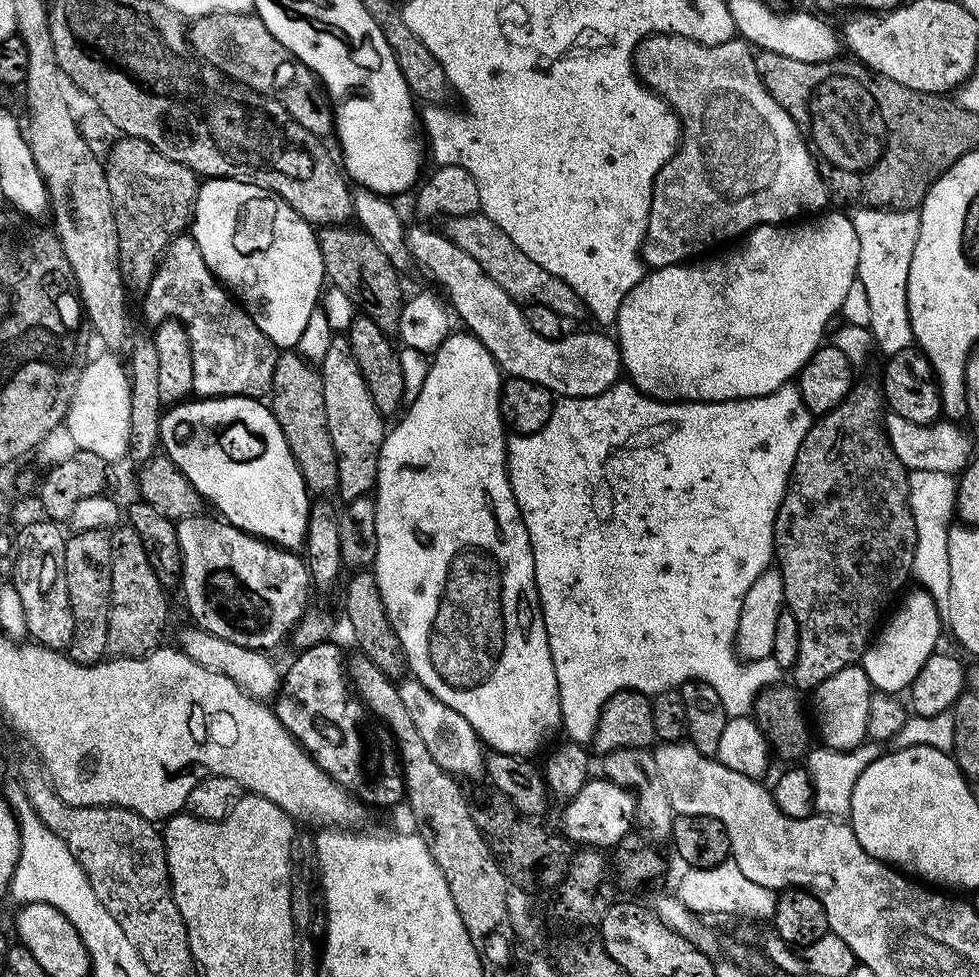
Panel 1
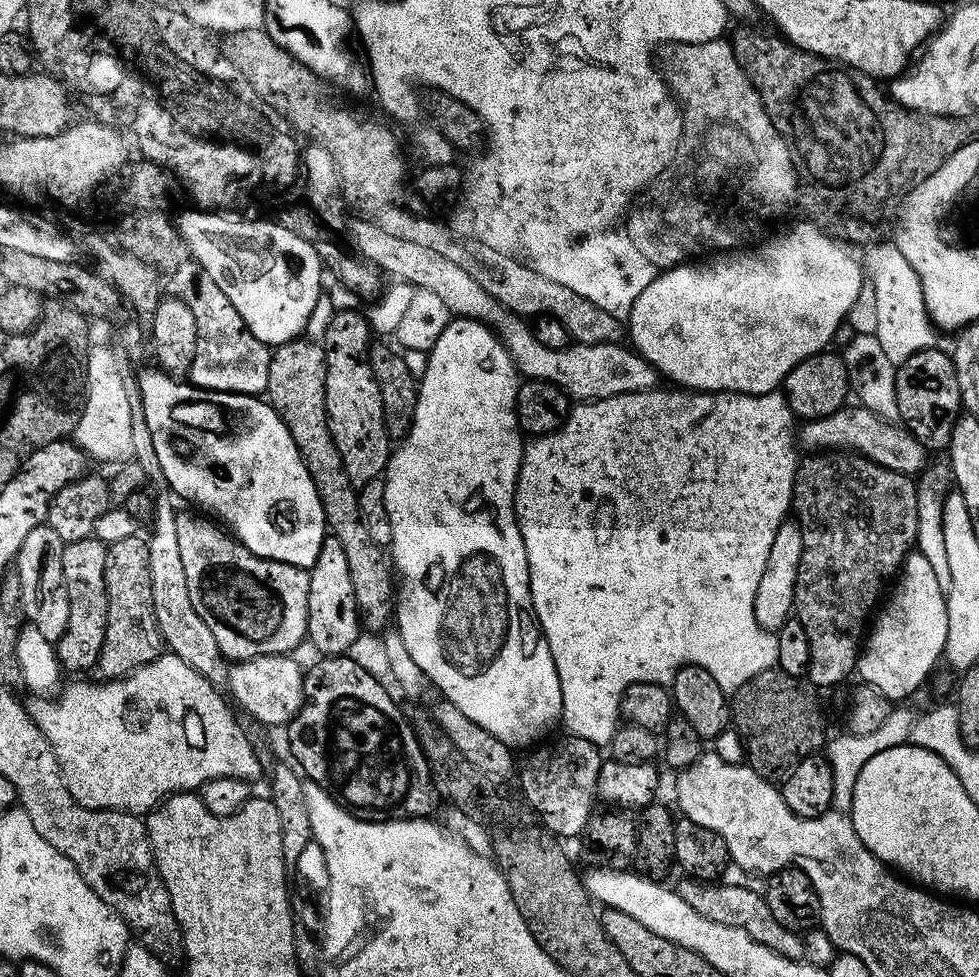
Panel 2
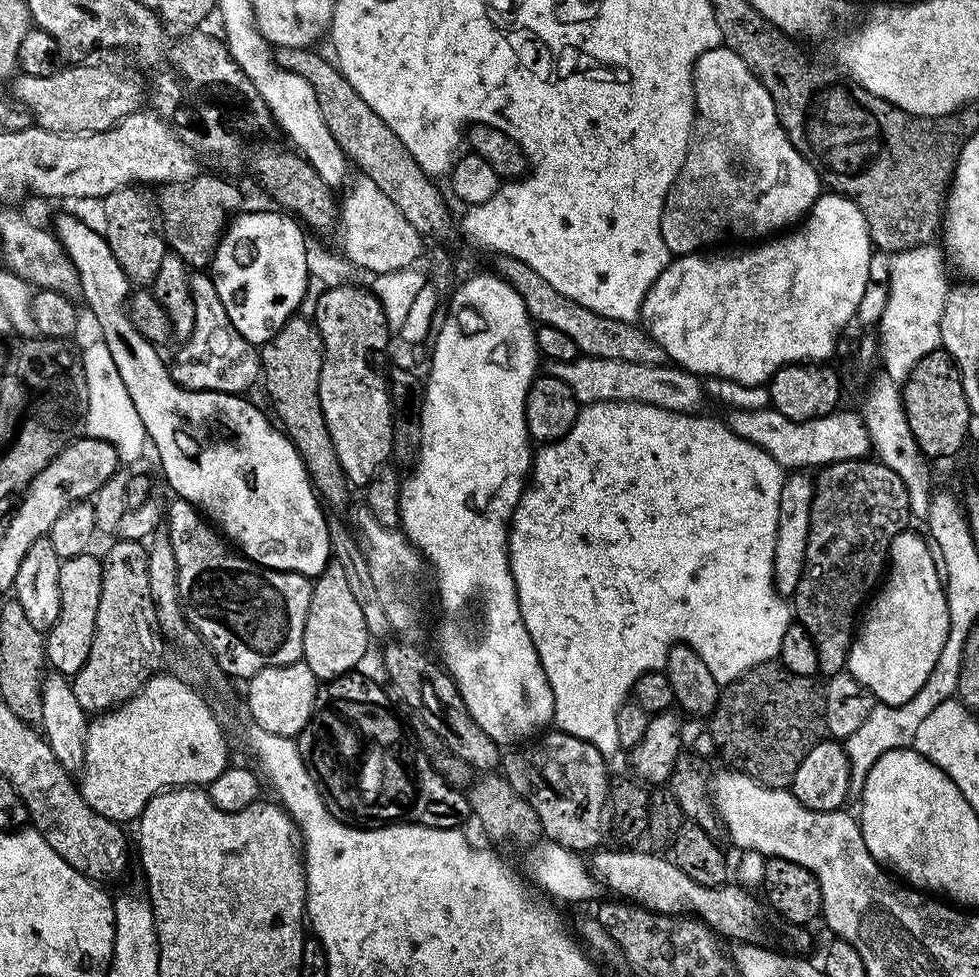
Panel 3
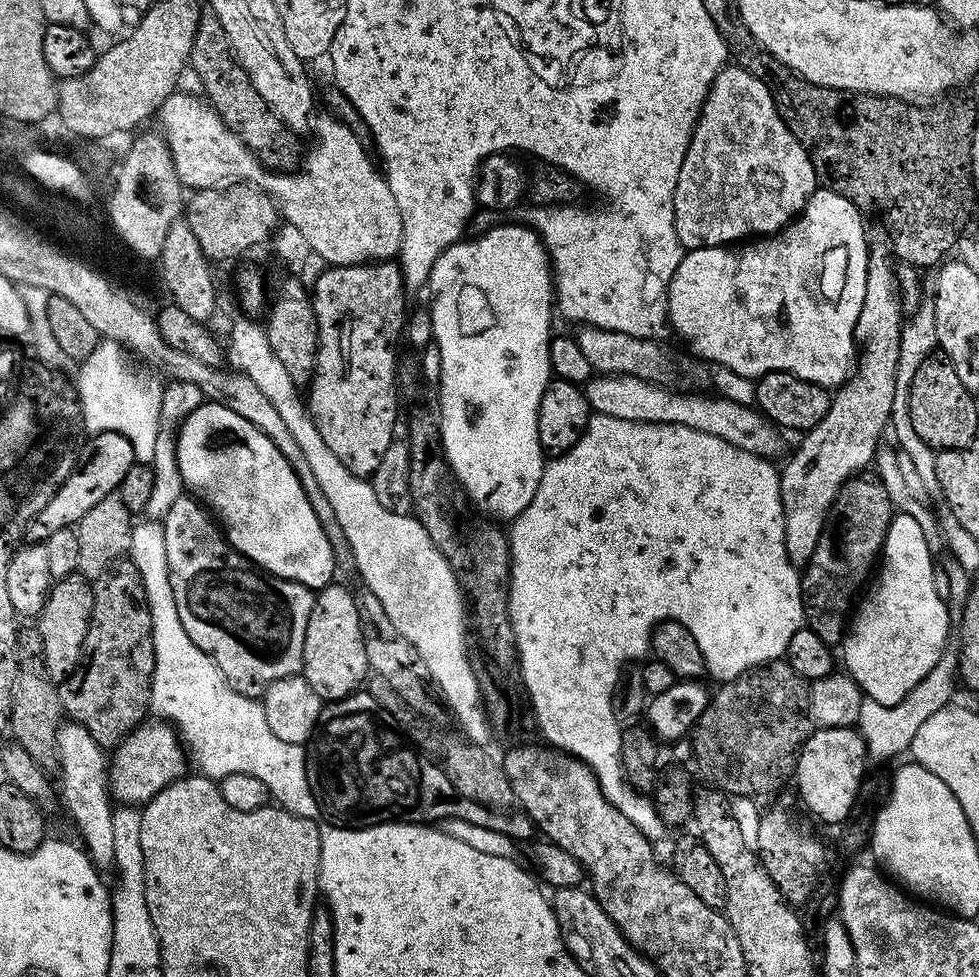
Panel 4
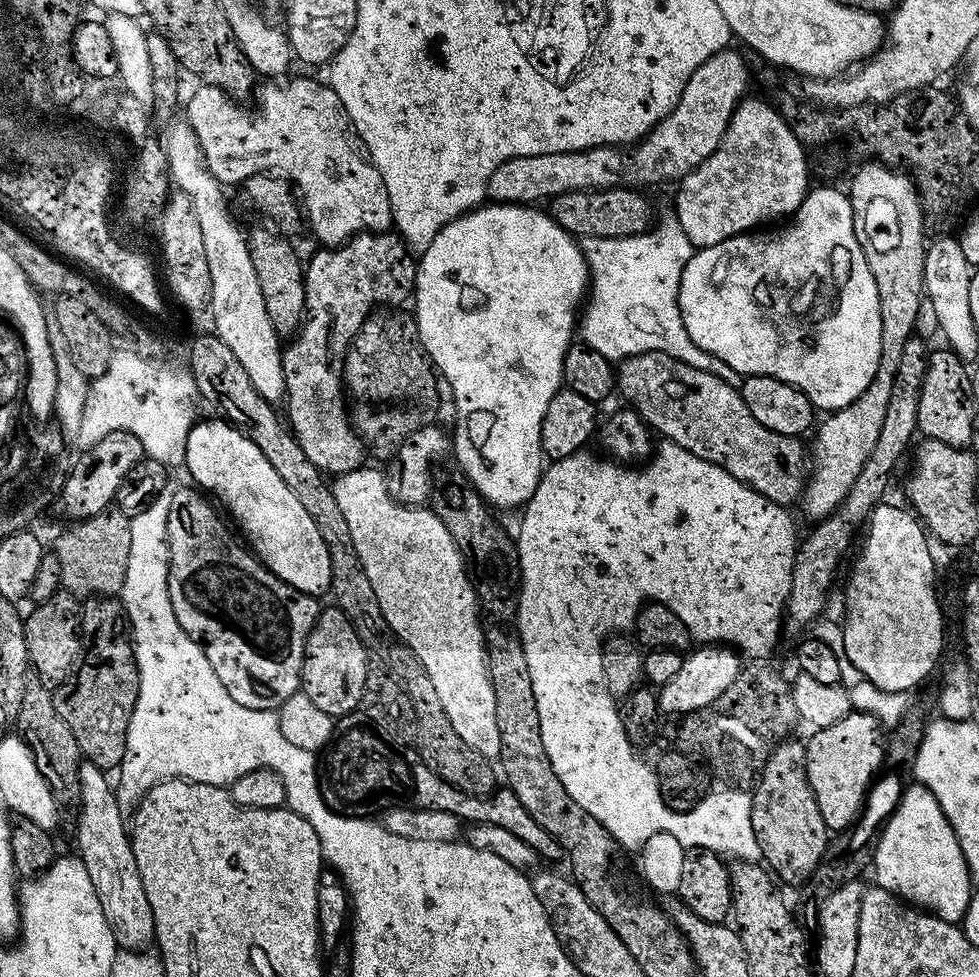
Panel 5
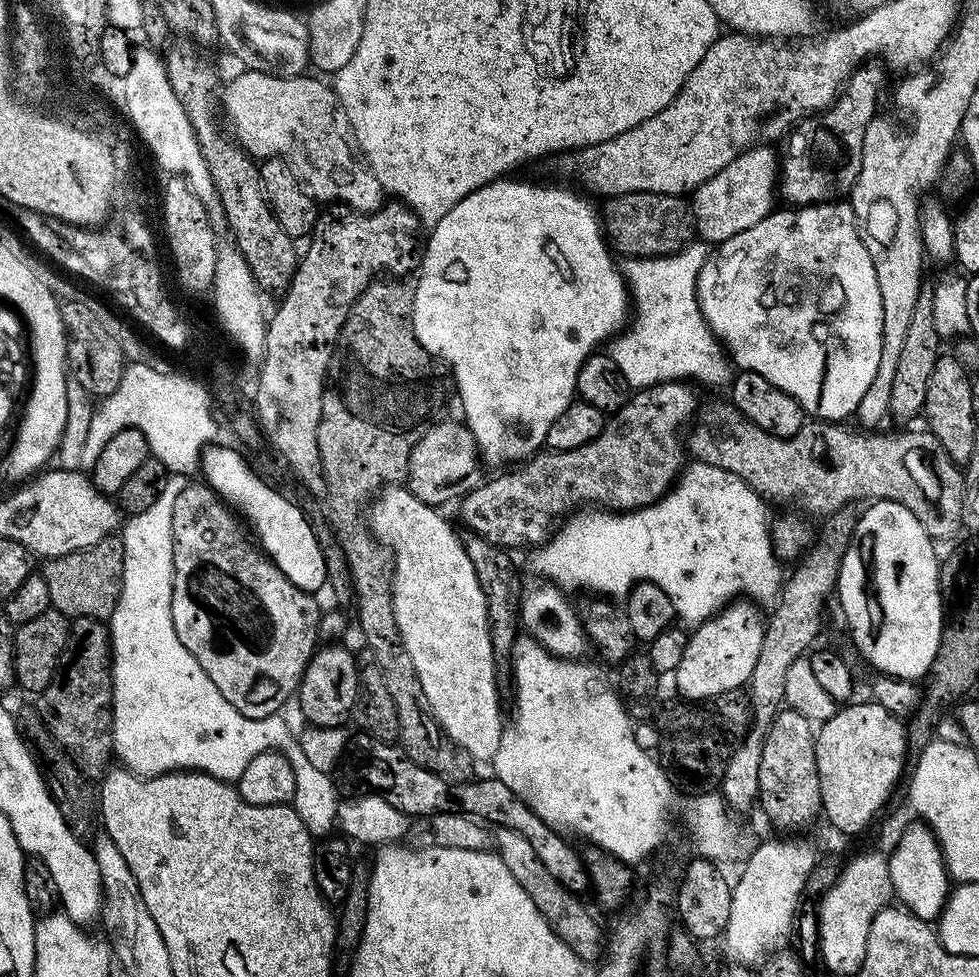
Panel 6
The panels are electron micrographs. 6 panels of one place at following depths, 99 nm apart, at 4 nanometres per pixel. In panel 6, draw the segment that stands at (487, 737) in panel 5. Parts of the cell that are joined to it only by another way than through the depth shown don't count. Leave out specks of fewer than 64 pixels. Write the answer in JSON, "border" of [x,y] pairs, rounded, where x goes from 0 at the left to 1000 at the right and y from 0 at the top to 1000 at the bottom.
{"border":[[[398,495],[387,501],[386,507],[379,513],[374,524],[374,532],[380,542],[380,548],[392,558],[400,567],[400,619],[402,620],[402,633],[407,645],[411,649],[411,657],[419,669],[419,678],[423,678],[423,686],[427,690],[427,698],[431,698],[431,706],[437,715],[436,724],[440,732],[444,733],[449,740],[449,746],[458,752],[472,768],[476,768],[482,773],[483,779],[501,780],[511,763],[511,756],[515,750],[517,741],[511,738],[511,708],[507,705],[509,693],[507,691],[507,675],[503,668],[503,654],[498,644],[498,621],[496,612],[492,608],[492,600],[488,596],[488,588],[484,588],[484,579],[480,579],[480,571],[474,562],[474,554],[466,545],[448,528],[446,521],[440,516],[431,514],[423,510],[421,503],[416,497],[409,495]]]}

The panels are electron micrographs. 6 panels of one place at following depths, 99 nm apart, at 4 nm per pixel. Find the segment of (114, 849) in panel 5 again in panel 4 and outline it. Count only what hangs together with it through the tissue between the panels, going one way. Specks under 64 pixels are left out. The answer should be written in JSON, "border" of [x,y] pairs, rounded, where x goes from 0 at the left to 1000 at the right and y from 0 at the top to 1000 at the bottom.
{"border":[[[65,739],[59,747],[57,777],[59,791],[61,790],[61,811],[65,814],[65,823],[69,826],[75,841],[82,850],[84,867],[99,889],[113,889],[116,885],[116,854],[121,847],[120,844],[114,844],[116,820],[110,809],[107,767],[100,759],[96,759],[88,743]]]}

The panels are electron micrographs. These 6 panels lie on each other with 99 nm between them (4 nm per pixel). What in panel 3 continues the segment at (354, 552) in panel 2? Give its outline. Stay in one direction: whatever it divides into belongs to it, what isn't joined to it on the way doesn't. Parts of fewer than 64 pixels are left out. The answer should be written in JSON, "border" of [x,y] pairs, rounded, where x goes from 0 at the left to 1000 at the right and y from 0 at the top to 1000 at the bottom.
{"border":[[[303,321],[272,351],[265,353],[268,394],[278,408],[285,435],[301,455],[315,478],[315,488],[326,509],[336,521],[345,522],[355,512],[358,496],[351,487],[349,473],[345,473],[345,461],[341,461],[341,448],[333,440],[333,428],[329,424],[329,411],[325,407],[325,391],[329,383],[331,351],[329,342],[316,324]]]}

